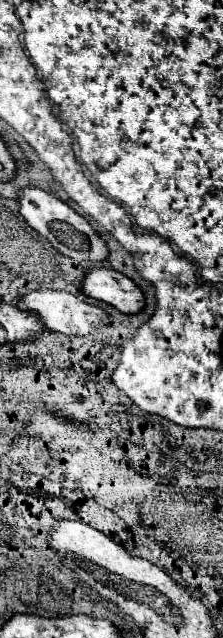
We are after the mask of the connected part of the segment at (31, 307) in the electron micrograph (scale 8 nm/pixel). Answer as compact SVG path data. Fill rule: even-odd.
M32 289L22 297L24 309L36 313L46 329L66 335L88 335L108 321L108 315L68 291Z

